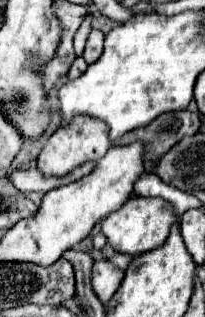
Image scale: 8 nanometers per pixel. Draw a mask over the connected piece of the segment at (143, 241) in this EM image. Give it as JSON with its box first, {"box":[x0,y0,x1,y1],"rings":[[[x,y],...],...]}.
{"box":[101,198,177,256],"rings":[[[129,198],[129,202],[125,202],[125,206],[121,206],[121,210],[109,214],[105,220],[101,220],[101,232],[107,238],[107,244],[121,254],[129,254],[129,256],[139,256],[145,254],[153,248],[159,248],[169,234],[171,224],[177,222],[177,216],[173,212],[173,206],[167,204],[161,198]]]}

